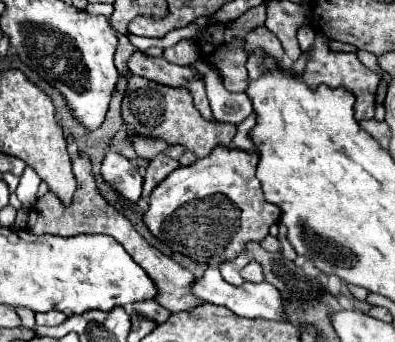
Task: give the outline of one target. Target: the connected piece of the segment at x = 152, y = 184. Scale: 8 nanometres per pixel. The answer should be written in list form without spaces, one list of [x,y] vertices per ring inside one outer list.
[[[165,155],[153,157],[147,171],[145,171],[145,183],[143,183],[143,195],[141,197],[147,199],[149,193],[177,167],[179,167],[179,161],[175,161],[175,159],[169,159]]]

